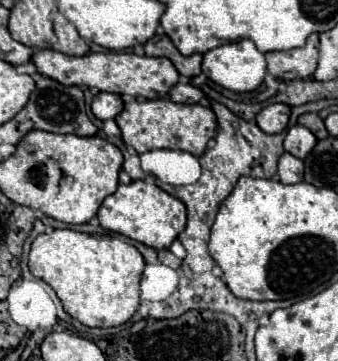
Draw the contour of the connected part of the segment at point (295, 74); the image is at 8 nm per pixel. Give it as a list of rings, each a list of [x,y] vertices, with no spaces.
[[[312,34],[302,48],[286,52],[268,52],[266,54],[268,72],[276,78],[296,80],[310,78],[318,64],[318,34]]]

